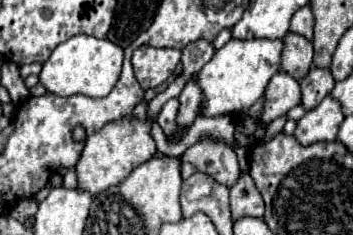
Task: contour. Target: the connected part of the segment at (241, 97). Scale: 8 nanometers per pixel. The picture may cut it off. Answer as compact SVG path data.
M231 39L225 47L215 51L213 59L197 73L199 85L205 93L201 103L205 117L219 117L225 113L247 113L249 107L265 93L271 77L281 69L281 39Z

